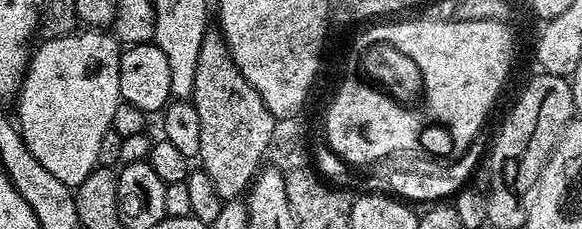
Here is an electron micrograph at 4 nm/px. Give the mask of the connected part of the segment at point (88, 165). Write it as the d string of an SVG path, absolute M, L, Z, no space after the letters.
M83 30L68 36L50 37L34 52L28 61L27 71L17 93L19 120L17 131L33 158L45 166L50 174L59 178L71 190L78 188L99 164L97 149L101 138L113 122L114 111L122 103L120 94L121 43L111 34L101 30Z

